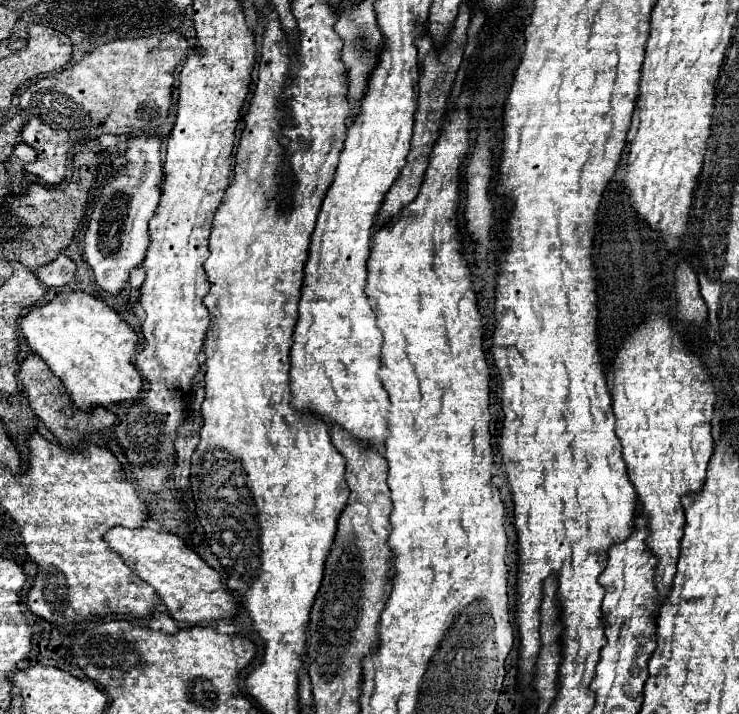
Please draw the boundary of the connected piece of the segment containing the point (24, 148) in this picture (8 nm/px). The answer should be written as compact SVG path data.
M17 144L15 146L15 156L19 158L19 160L23 160L23 162L33 162L35 158L37 158L37 152L31 148L31 146L27 146L27 144Z

